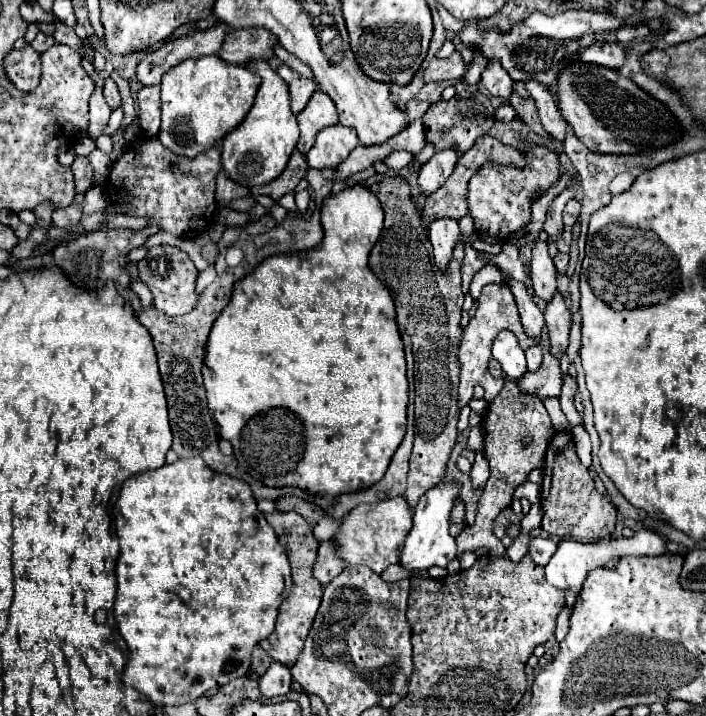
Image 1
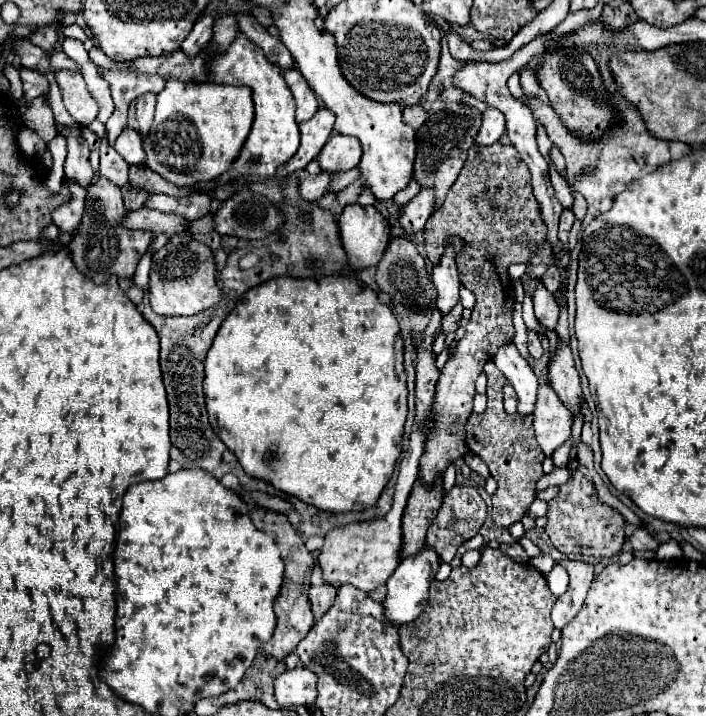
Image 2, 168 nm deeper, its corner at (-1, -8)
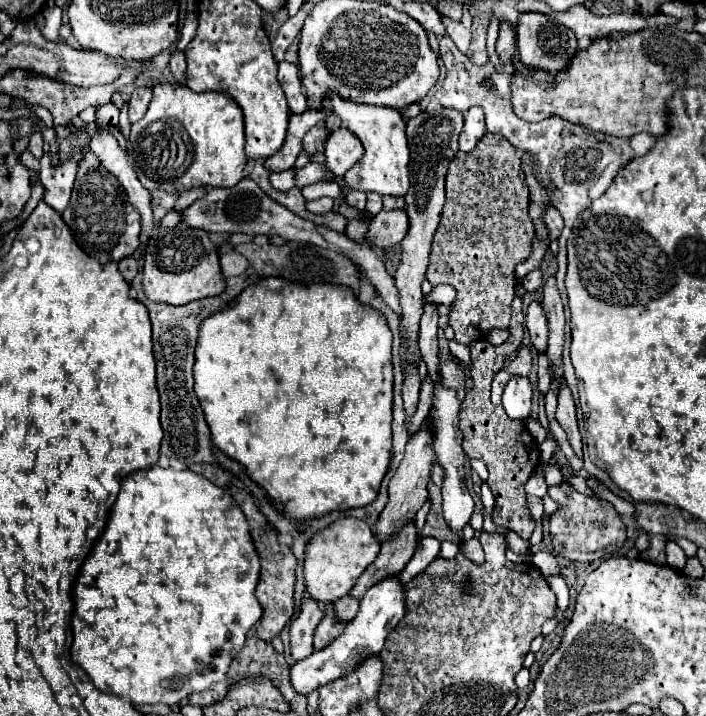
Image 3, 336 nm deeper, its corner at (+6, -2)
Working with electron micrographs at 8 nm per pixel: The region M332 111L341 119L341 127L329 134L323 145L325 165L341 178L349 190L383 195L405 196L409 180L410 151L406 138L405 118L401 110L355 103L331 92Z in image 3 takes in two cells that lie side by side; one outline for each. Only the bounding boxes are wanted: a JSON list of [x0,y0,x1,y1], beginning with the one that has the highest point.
[[331,92,411,196],[323,126,364,178]]

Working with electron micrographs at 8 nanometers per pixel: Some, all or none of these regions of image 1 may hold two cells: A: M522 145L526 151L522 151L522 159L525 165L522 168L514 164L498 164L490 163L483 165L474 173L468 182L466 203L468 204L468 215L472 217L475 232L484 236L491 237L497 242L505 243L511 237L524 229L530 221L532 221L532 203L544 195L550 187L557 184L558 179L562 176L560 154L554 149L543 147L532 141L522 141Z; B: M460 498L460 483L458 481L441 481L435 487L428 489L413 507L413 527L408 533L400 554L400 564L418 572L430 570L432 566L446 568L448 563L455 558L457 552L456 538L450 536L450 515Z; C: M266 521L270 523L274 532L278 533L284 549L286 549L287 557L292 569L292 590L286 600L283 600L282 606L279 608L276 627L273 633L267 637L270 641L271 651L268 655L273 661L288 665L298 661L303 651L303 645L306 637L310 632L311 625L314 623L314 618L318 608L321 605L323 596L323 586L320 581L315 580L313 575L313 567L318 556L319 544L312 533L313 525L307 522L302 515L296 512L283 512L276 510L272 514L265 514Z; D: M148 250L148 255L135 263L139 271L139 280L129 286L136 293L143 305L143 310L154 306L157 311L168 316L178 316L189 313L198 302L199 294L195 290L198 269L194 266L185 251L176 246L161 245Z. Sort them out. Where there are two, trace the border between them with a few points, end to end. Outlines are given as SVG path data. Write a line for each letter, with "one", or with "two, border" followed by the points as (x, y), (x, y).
A: one
B: one
C: one
D: two, border (139, 280), (150, 292), (153, 305)

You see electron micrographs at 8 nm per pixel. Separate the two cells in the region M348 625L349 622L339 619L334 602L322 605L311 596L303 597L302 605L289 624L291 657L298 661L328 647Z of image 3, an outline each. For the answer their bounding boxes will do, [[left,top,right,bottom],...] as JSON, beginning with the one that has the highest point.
[[289,596,323,661],[313,602,349,651]]

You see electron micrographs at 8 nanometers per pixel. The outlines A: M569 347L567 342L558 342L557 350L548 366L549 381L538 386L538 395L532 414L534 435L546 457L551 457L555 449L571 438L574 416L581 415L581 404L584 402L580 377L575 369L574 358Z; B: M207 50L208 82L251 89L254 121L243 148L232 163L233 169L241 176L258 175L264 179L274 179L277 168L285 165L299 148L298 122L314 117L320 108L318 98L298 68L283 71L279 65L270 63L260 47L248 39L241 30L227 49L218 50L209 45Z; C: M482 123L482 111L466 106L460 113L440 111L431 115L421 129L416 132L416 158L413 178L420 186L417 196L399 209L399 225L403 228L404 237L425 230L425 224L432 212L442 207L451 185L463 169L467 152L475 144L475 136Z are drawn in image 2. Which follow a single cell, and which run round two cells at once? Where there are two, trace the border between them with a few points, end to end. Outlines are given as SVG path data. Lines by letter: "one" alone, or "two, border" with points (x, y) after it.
A: two, border (548, 382), (560, 401), (574, 415)
B: two, border (283, 71), (282, 77), (294, 100), (295, 119), (297, 122)
C: two, border (420, 188), (429, 187), (433, 191), (434, 203), (432, 211)

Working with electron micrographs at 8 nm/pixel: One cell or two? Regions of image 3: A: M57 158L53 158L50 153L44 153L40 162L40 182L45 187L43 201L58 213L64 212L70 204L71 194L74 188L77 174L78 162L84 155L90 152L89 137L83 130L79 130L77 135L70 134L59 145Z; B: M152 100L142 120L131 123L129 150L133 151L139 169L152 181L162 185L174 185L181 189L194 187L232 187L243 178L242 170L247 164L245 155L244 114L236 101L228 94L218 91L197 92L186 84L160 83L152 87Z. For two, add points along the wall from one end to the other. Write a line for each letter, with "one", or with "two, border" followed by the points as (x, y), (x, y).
A: one
B: one

